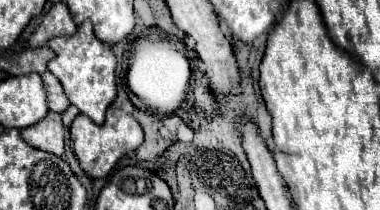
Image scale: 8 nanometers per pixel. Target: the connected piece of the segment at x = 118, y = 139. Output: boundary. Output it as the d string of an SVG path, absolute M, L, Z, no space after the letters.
M110 106L106 110L106 122L102 126L94 124L86 114L78 114L70 124L70 138L74 138L72 148L76 154L76 160L80 162L82 170L90 178L106 178L110 170L116 166L116 162L128 154L128 150L136 150L144 142L144 134L136 118L116 106Z

